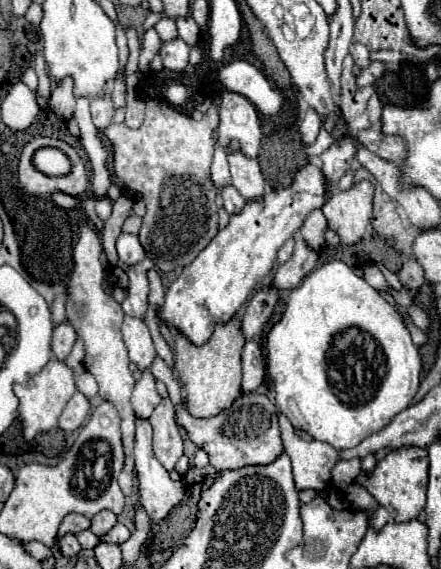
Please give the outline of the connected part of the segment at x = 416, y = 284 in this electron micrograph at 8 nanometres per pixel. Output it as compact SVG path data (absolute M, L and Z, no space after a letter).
M409 259L399 269L399 279L401 279L401 283L405 287L409 287L411 291L417 291L423 285L423 281L425 281L425 271L415 259Z

